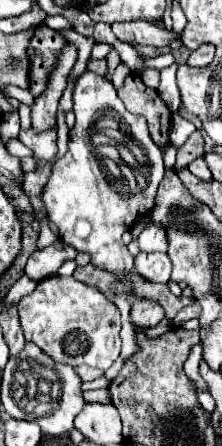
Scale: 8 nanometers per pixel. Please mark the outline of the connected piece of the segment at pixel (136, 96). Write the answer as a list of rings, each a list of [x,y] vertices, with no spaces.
[[[138,73],[126,75],[124,87],[118,89],[118,97],[124,101],[130,113],[138,113],[148,121],[150,137],[160,149],[168,147],[168,127],[170,127],[170,109],[160,99],[156,89],[150,89],[142,83]]]

